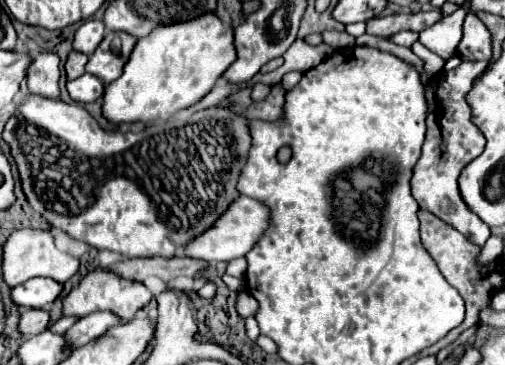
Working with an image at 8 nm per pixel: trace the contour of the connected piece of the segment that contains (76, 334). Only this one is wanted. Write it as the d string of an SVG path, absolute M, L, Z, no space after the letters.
M92 313L84 319L78 319L66 333L64 333L64 339L68 343L70 349L76 349L76 347L82 347L84 343L90 343L92 339L100 337L108 327L120 323L120 319L116 319L116 315L112 313Z

